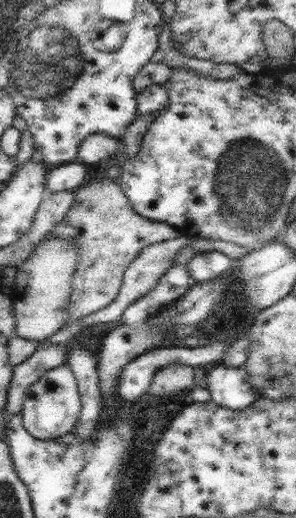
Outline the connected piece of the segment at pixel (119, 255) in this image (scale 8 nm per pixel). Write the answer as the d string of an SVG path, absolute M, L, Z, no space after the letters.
M109 176L98 182L91 181L81 184L75 190L75 194L75 200L65 218L58 222L44 237L44 240L47 237L71 239L78 246L76 249L80 252L80 261L74 270L72 280L72 293L70 294L70 304L68 304L69 318L66 320L66 326L85 318L92 312L109 306L115 300L120 291L125 270L143 248L155 244L155 242L177 238L182 233L181 230L169 223L154 221L137 214L117 180L113 180Z

